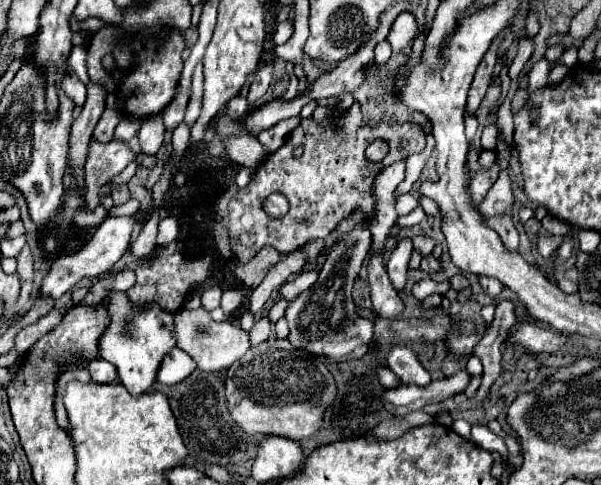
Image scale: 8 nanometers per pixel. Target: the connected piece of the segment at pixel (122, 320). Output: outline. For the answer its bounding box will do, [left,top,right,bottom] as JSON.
[98,289,176,393]

